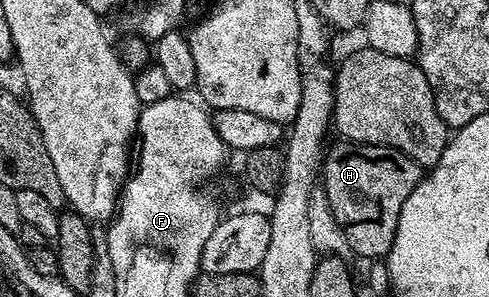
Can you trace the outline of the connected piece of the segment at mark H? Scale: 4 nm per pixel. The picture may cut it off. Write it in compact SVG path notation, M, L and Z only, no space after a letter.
M337 141L324 156L323 179L324 175L323 188L330 199L331 213L348 229L345 235L350 252L362 255L365 261L384 260L395 241L403 201L411 197L411 189L423 178L422 168L401 151L390 153L384 147L368 145L358 149L348 141Z

